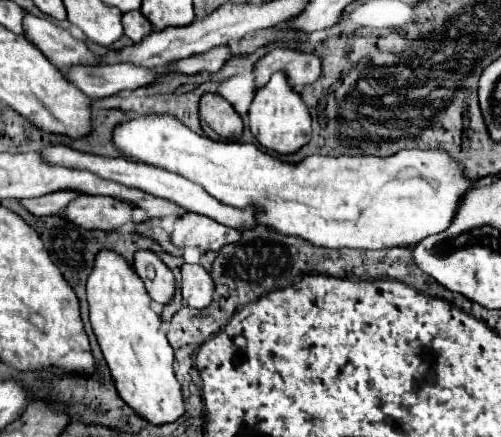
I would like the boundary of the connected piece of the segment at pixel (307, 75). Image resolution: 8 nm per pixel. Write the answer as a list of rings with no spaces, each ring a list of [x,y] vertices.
[[[271,49],[263,59],[255,63],[255,89],[261,89],[277,71],[285,73],[291,87],[305,87],[321,75],[321,61],[313,53]]]

